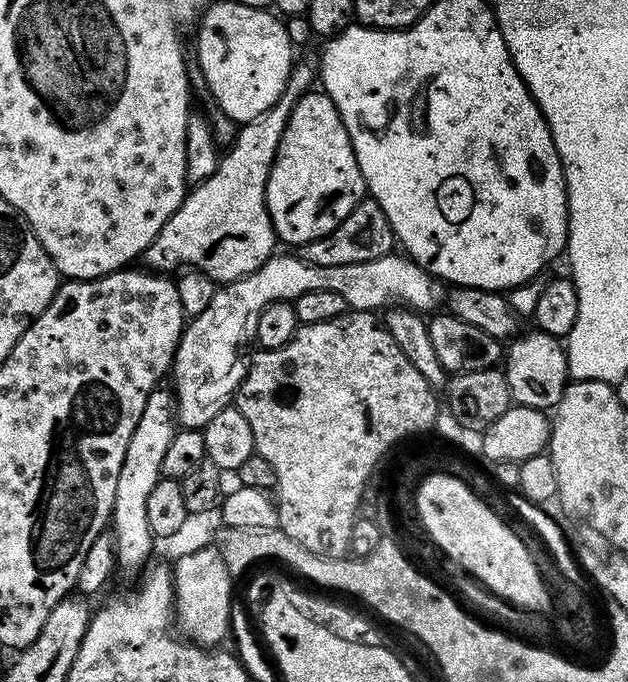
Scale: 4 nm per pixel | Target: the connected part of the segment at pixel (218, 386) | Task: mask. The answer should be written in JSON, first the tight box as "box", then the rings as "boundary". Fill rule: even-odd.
{"box":[170,254,438,430],"boundary":[[[273,254],[261,268],[254,270],[248,276],[219,285],[215,289],[213,297],[210,298],[210,304],[206,306],[206,310],[202,310],[200,314],[191,317],[185,323],[184,332],[176,347],[176,356],[172,359],[170,376],[171,379],[176,379],[174,407],[177,421],[183,427],[202,430],[208,425],[210,418],[214,418],[214,414],[218,414],[218,410],[229,407],[233,403],[246,371],[246,360],[245,357],[240,357],[240,347],[247,340],[255,341],[258,318],[262,314],[262,310],[266,310],[268,304],[295,302],[302,294],[306,294],[310,290],[334,290],[346,301],[349,309],[357,312],[384,310],[393,302],[399,302],[403,307],[410,308],[419,314],[431,313],[433,311],[431,308],[435,306],[436,300],[438,304],[438,292],[436,296],[435,290],[432,289],[433,277],[417,266],[411,258],[396,255],[389,254],[370,262],[350,262],[346,266],[314,266],[305,262],[299,255]]]}

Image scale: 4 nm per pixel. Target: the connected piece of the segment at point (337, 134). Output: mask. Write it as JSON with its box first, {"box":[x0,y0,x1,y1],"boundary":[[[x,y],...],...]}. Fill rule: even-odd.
{"box":[264,90,366,246],"boundary":[[[313,90],[307,92],[300,101],[294,106],[294,110],[290,114],[290,118],[286,122],[286,130],[282,134],[282,142],[276,151],[276,157],[272,163],[272,169],[268,175],[266,182],[266,194],[264,201],[268,207],[268,218],[272,223],[272,229],[276,231],[277,241],[288,244],[297,244],[303,246],[314,242],[318,238],[322,238],[326,234],[330,234],[330,230],[334,230],[346,218],[346,214],[350,214],[350,210],[354,210],[354,206],[358,206],[358,202],[365,199],[366,189],[364,187],[364,179],[362,178],[362,170],[358,166],[358,158],[354,154],[354,146],[350,142],[350,134],[346,130],[346,126],[342,122],[342,118],[338,114],[338,106],[334,106],[334,102],[322,90]]]}

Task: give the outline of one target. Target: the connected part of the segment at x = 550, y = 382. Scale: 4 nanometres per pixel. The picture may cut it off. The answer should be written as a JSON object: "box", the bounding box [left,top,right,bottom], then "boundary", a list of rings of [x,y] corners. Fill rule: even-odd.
{"box":[502,330,570,410],"boundary":[[[539,330],[531,331],[525,331],[507,345],[502,371],[508,379],[510,394],[516,404],[527,408],[552,410],[562,398],[565,386],[570,382],[568,354],[565,345],[557,337]]]}

